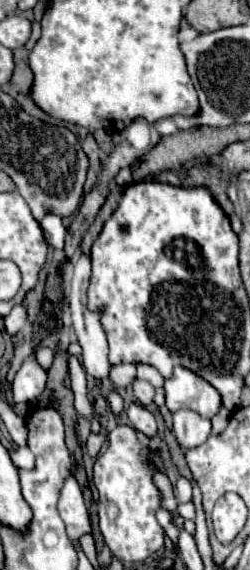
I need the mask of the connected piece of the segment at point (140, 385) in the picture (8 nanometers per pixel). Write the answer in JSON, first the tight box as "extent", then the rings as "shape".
{"extent":[133,380,155,406],"shape":[[[133,380],[133,396],[141,406],[149,406],[155,396],[155,388],[145,380]]]}

